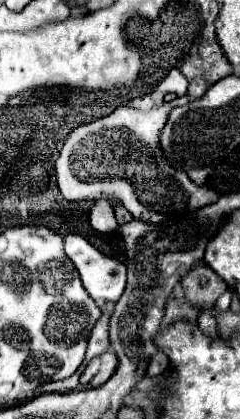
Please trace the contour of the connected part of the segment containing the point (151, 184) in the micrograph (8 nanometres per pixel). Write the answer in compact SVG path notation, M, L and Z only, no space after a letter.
M179 97L173 103L165 103L163 107L151 111L137 111L133 107L123 105L107 117L79 125L65 139L55 165L57 185L63 197L67 197L67 201L95 199L95 207L91 209L89 217L91 227L95 231L115 231L113 207L107 203L109 197L121 199L121 203L133 215L133 219L145 223L163 223L171 217L179 217L183 213L211 205L219 199L219 195L213 189L197 187L183 171L173 169L167 163L167 159L161 157L163 153L159 151L159 133L167 121L171 107L185 103L187 97Z

